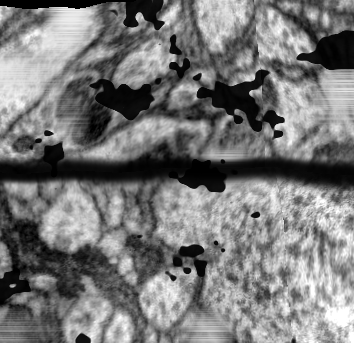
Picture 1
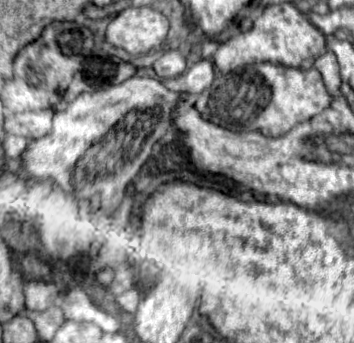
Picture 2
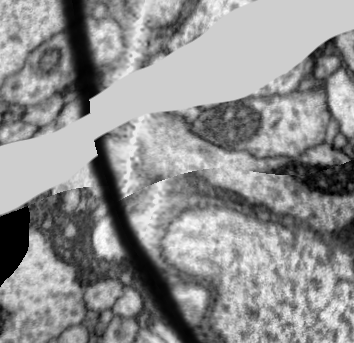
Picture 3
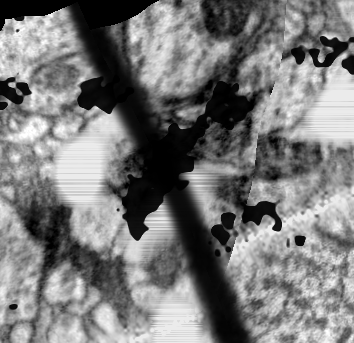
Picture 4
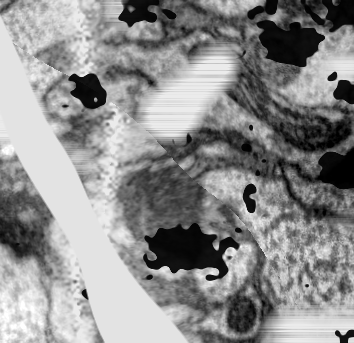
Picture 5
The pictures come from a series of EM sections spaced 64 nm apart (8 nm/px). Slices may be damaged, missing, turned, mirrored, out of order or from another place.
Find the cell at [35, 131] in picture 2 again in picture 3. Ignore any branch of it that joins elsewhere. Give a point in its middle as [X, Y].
[43, 114]

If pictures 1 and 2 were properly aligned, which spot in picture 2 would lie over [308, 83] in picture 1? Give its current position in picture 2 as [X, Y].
[308, 75]

